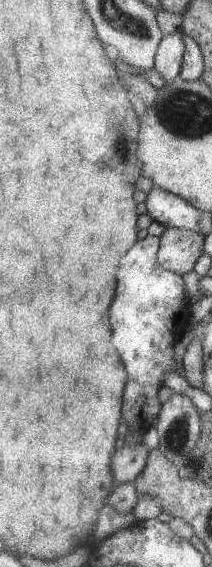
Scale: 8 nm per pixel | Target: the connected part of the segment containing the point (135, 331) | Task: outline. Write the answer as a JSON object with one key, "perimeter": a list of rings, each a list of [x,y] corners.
{"perimeter":[[[143,235],[128,252],[124,266],[120,266],[120,286],[110,314],[114,344],[124,356],[130,374],[124,394],[124,420],[139,432],[158,423],[163,406],[158,400],[158,392],[164,386],[168,372],[173,370],[180,374],[174,346],[188,326],[191,312],[184,278],[159,264],[161,242],[160,237]]]}

